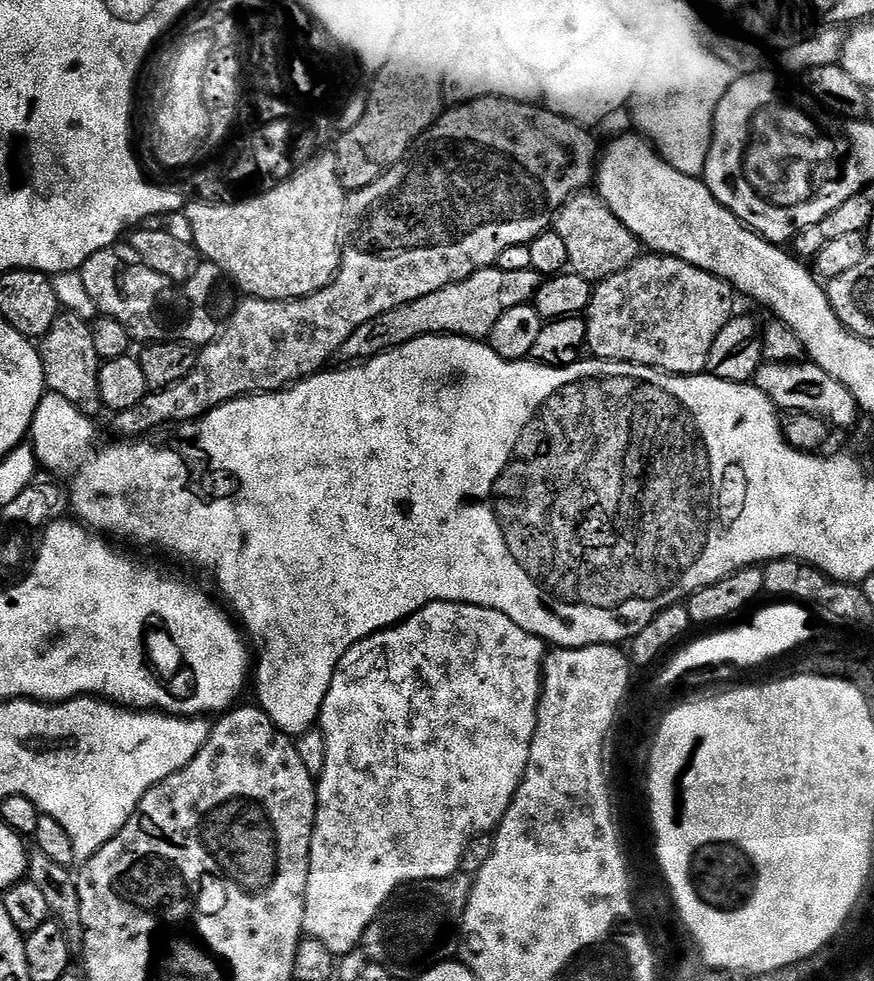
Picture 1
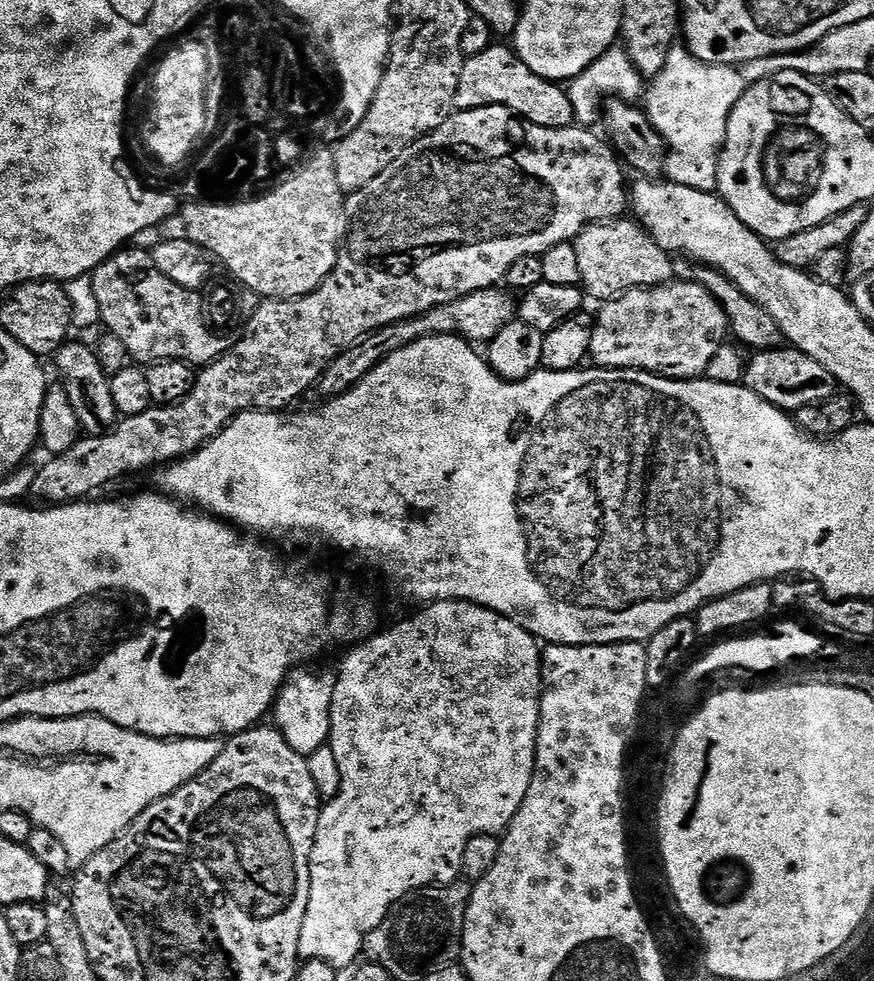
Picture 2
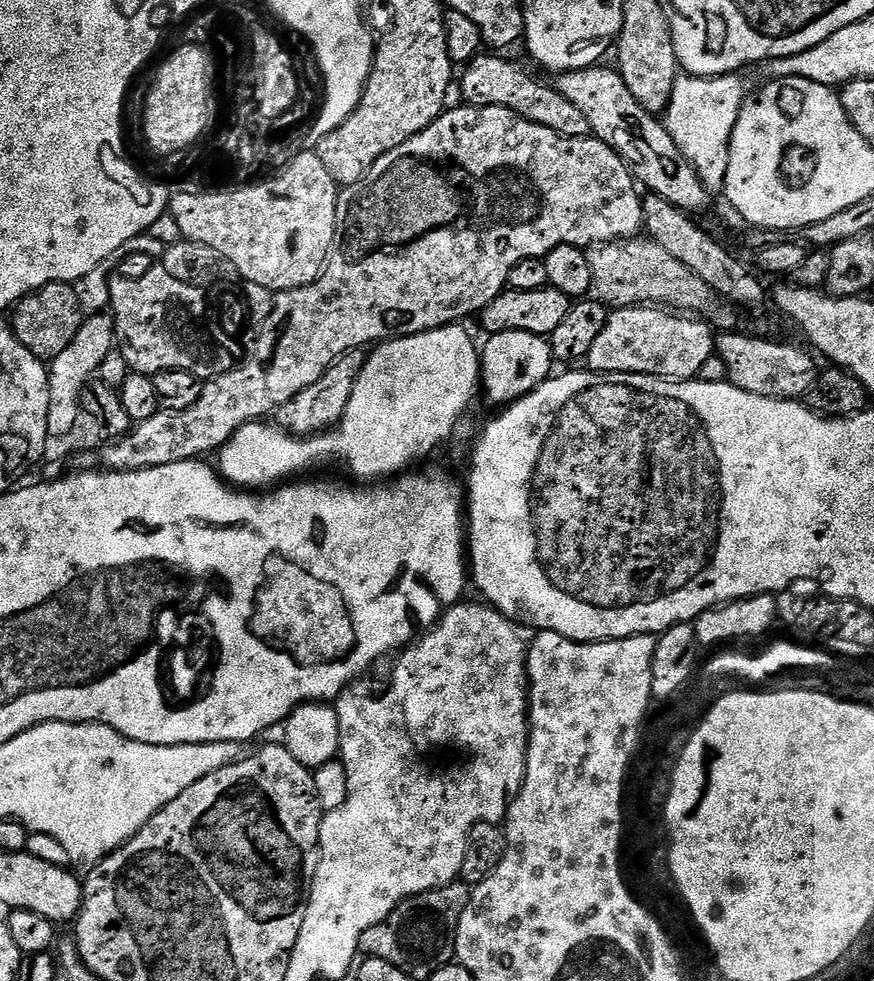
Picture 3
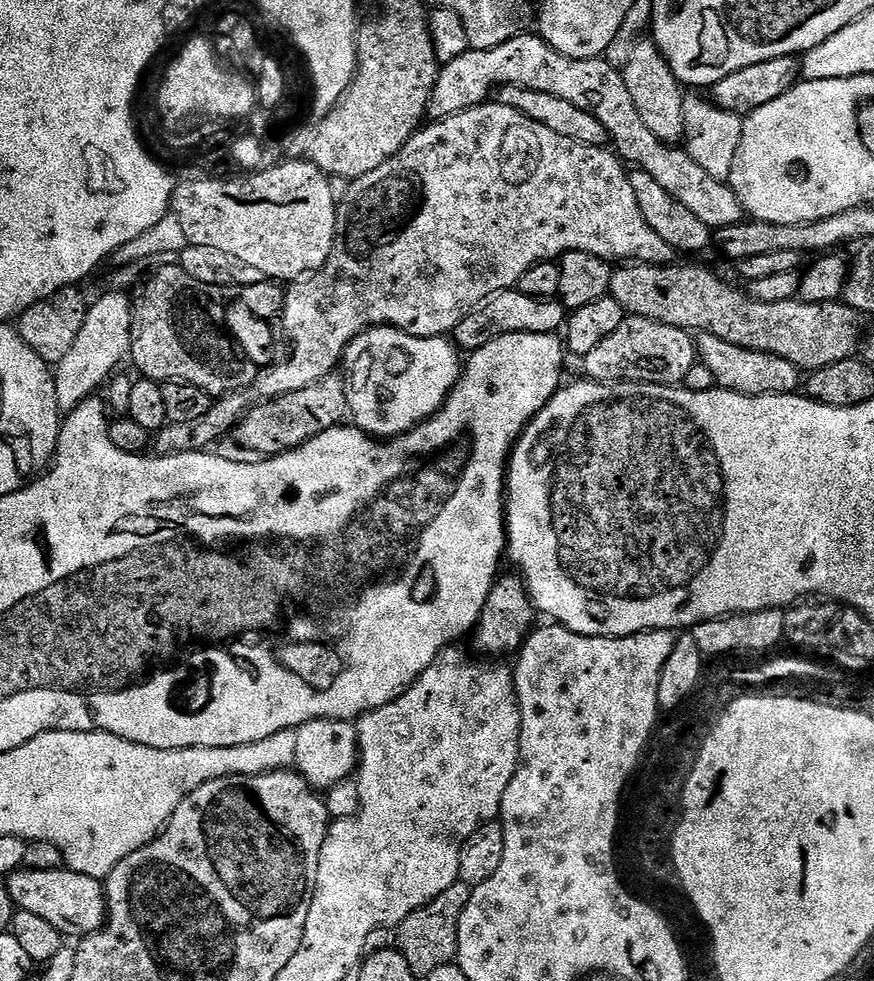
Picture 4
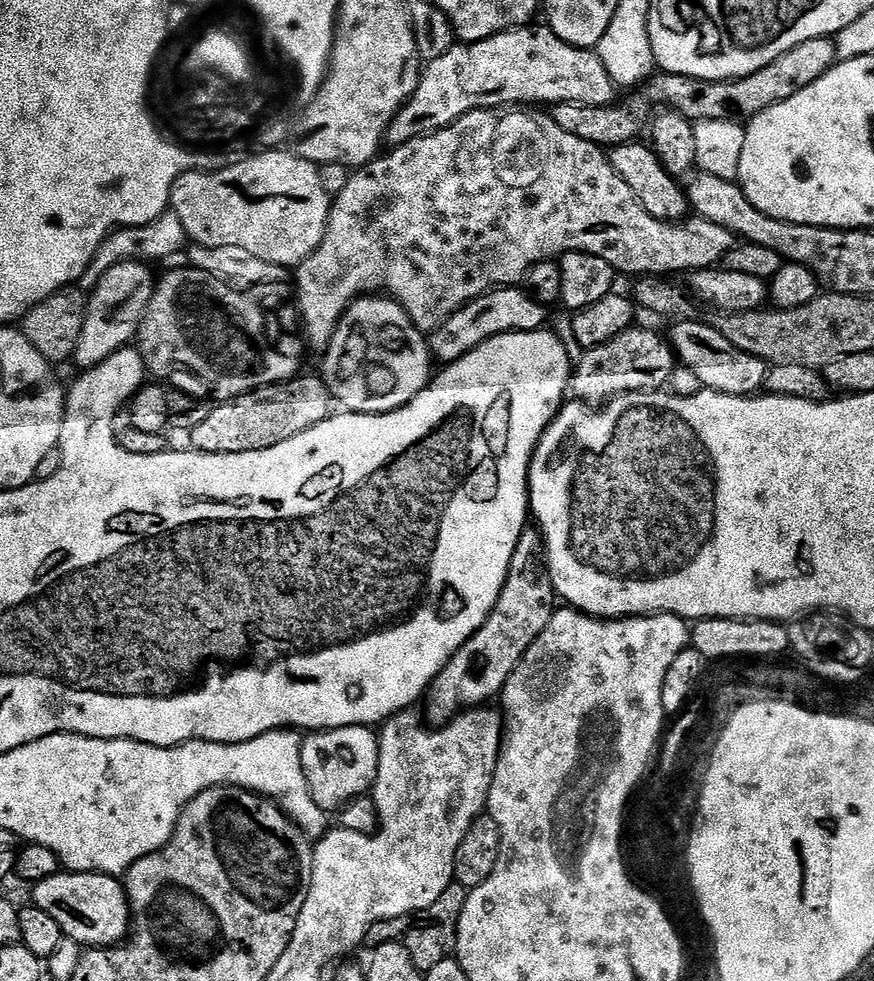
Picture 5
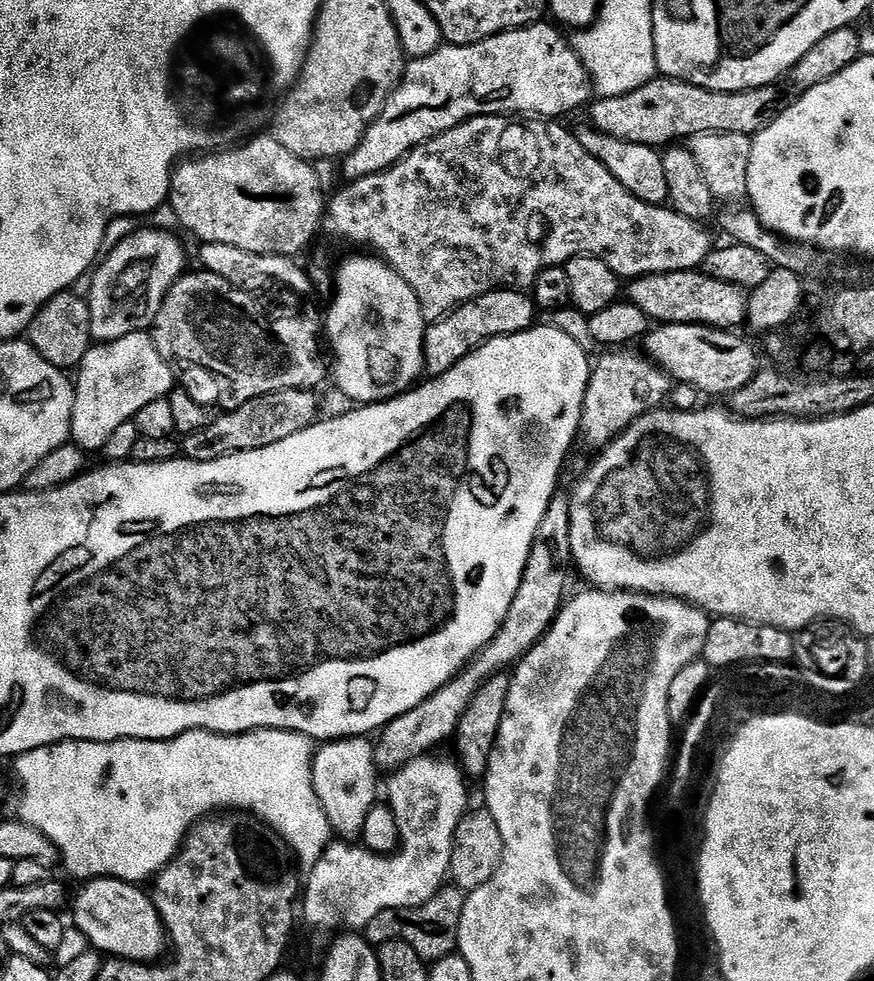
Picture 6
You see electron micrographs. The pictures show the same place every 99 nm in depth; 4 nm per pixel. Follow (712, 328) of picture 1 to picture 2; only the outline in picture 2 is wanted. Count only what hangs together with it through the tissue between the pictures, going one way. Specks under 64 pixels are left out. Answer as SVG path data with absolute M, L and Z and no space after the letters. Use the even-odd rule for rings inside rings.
M677 279L670 284L660 284L656 288L632 288L621 296L599 305L600 313L595 313L592 325L592 341L590 342L590 360L597 368L636 368L639 372L653 372L655 376L667 376L670 380L694 380L703 377L710 366L710 358L718 354L718 350L726 342L729 335L728 319L722 306L700 284L693 284L691 279Z

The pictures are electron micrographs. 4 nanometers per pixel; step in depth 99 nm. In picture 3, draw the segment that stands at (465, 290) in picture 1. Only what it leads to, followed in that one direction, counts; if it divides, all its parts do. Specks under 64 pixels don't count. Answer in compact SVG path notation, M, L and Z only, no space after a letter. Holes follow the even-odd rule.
M356 348L347 356L335 360L330 366L330 370L326 370L326 374L322 374L322 378L318 378L318 382L314 382L314 386L306 386L306 390L294 394L294 398L290 398L290 402L283 404L274 413L274 420L280 423L277 425L289 436L297 438L315 436L335 428L340 423L342 414L350 402L354 382L358 382L358 374L364 369L365 359L365 349Z

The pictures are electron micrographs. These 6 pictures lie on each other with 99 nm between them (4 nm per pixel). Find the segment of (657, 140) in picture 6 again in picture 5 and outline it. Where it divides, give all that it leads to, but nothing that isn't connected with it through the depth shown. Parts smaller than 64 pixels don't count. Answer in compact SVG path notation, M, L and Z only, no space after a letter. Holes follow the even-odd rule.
M826 36L810 38L810 42L802 42L794 46L794 50L786 50L786 54L774 58L770 66L762 66L762 70L744 76L741 80L699 80L661 71L643 85L640 91L644 92L632 94L637 96L630 97L628 104L613 102L606 106L586 106L578 102L562 102L551 105L550 115L554 122L558 122L558 126L562 126L562 130L567 130L578 138L586 138L586 142L594 142L599 148L611 150L623 144L631 144L639 137L636 135L639 134L640 127L644 124L644 115L651 110L652 104L661 104L658 105L661 109L679 112L691 122L747 122L770 110L770 106L786 102L786 98L794 98L798 90L818 82L818 78L822 78L822 74L826 74L836 63L838 57L835 39Z

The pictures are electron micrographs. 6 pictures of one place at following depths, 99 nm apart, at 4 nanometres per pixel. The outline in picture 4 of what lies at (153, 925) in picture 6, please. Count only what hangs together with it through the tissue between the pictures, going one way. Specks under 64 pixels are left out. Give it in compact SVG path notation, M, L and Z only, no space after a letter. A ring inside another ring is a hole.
M24 868L13 876L7 877L8 893L13 905L19 910L30 910L30 914L38 914L58 926L65 937L83 938L97 932L104 926L108 915L108 904L104 900L103 883L86 874L78 874L71 870L30 870Z

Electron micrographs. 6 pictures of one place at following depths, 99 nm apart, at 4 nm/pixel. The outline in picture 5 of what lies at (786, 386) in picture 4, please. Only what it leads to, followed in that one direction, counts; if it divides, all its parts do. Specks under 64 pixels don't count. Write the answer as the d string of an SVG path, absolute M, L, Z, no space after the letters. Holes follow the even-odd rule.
M699 319L681 320L673 323L670 343L677 361L683 367L694 370L702 378L705 389L721 392L727 396L751 396L767 385L770 366L766 361L738 350L734 342L722 338L722 334L711 323L699 324Z

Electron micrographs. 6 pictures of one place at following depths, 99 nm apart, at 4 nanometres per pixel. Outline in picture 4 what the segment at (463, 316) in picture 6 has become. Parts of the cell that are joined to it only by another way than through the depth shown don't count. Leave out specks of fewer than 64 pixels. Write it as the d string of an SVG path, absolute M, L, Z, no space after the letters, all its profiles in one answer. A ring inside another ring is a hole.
M509 290L487 296L477 308L470 310L470 314L466 314L466 318L462 318L462 322L458 322L454 333L454 343L457 349L471 354L482 346L486 346L494 338L511 332L556 334L563 329L565 323L566 309L559 299L526 298L526 294L519 290Z

